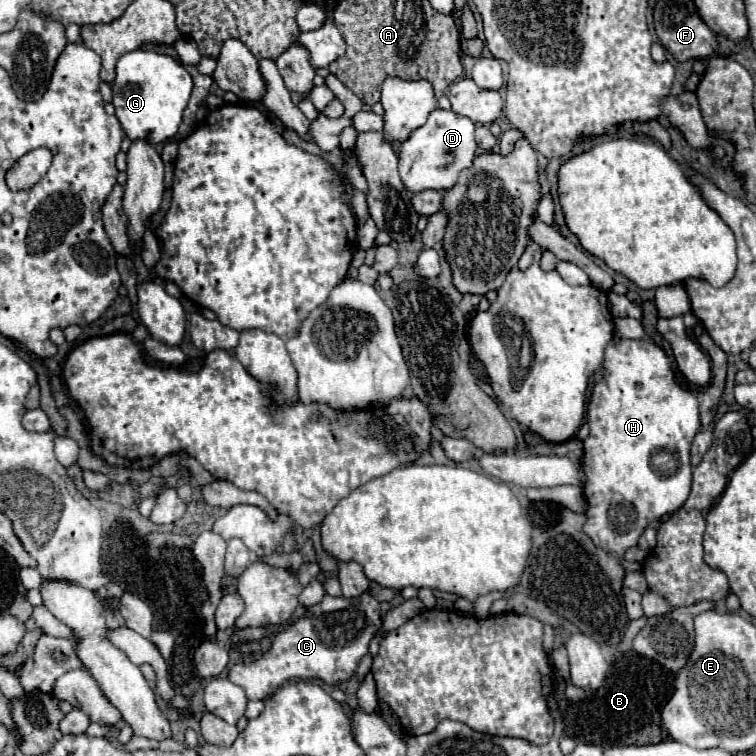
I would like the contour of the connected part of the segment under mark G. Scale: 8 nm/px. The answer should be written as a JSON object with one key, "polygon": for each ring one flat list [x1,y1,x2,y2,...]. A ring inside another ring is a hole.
{"polygon":[[133,50,119,58,117,78,111,84,111,90,115,116,121,122,125,136,129,140,145,140,145,136,149,136,149,140,159,146,175,136,193,90,193,80,177,60,153,50]]}

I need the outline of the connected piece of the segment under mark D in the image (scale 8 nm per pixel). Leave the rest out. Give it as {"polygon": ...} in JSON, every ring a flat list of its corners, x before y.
{"polygon":[[435,108,427,122,417,128,401,146,399,158,399,172,401,180,407,190,421,192,421,190,449,190,457,182,457,174,463,168,469,168,475,158,475,124,467,116,457,116,453,110]]}

